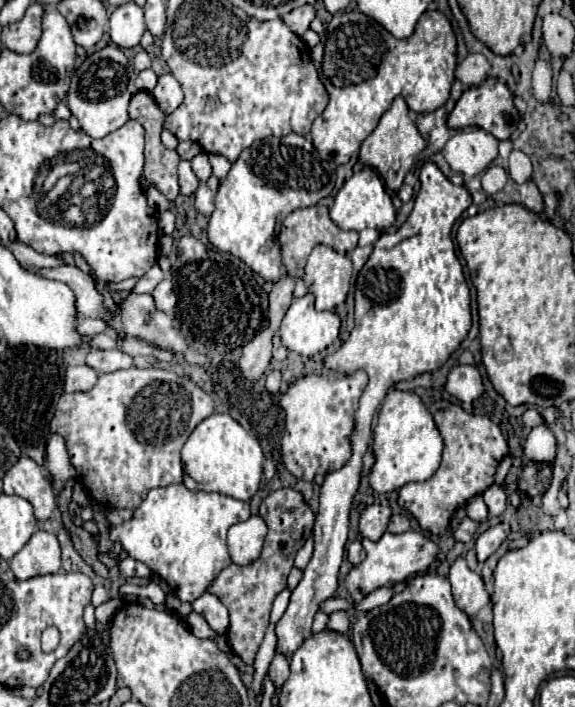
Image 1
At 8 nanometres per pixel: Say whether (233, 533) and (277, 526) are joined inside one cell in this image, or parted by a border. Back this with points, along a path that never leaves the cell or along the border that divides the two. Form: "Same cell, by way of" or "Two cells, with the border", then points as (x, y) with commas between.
Two cells, with the border (231, 563), (238, 566), (248, 566), (248, 564), (255, 562), (260, 557), (267, 534), (267, 526), (259, 515)

